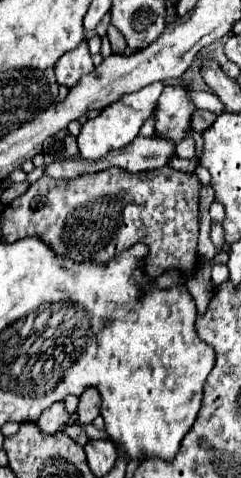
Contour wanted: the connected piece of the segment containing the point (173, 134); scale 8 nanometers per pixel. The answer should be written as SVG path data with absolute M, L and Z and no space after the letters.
M164 87L158 107L156 107L156 135L166 137L174 143L180 143L184 137L192 135L197 143L197 160L202 157L203 138L202 135L190 125L190 115L194 111L194 105L186 99L188 89L184 87Z

